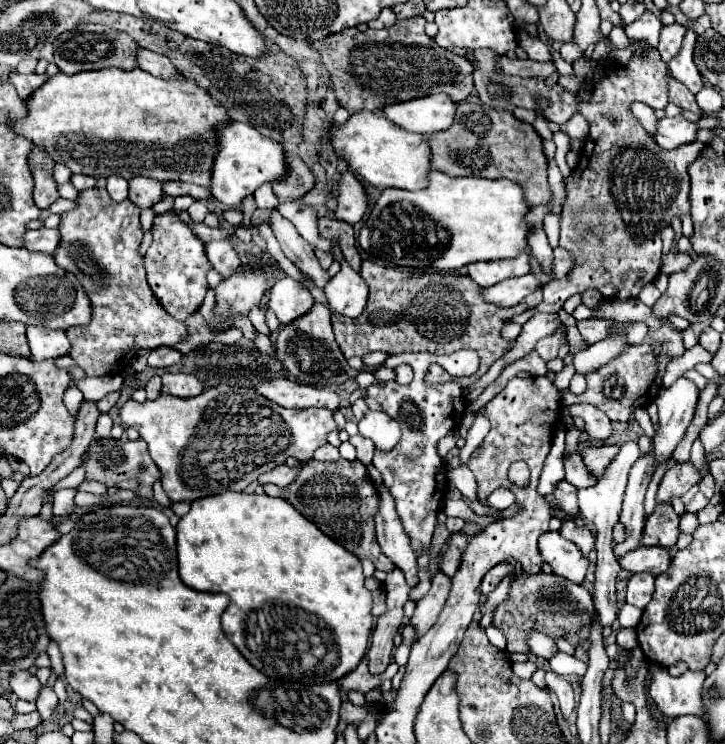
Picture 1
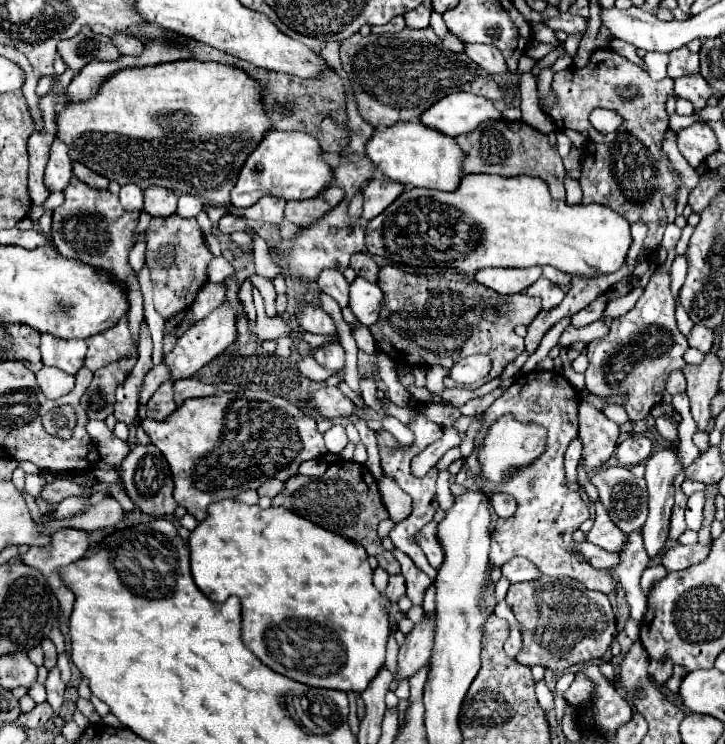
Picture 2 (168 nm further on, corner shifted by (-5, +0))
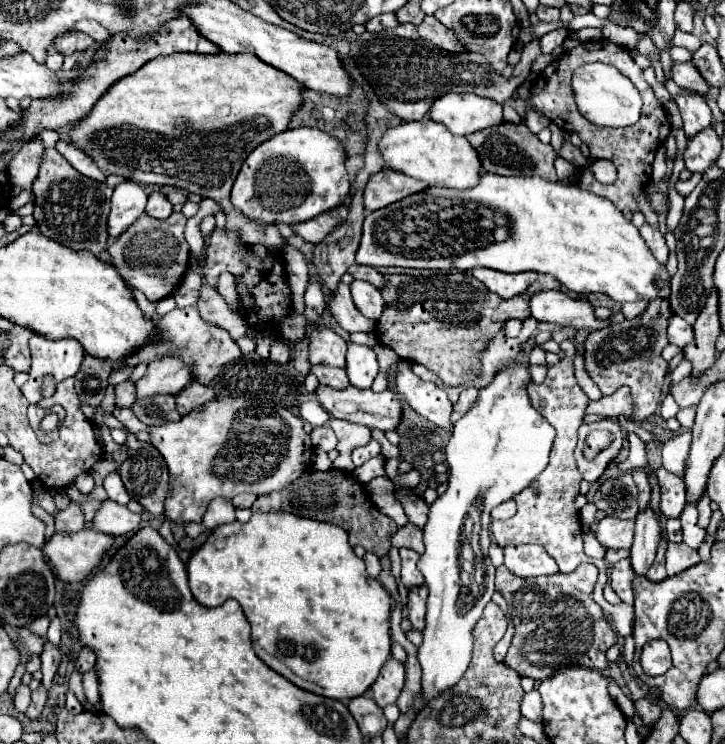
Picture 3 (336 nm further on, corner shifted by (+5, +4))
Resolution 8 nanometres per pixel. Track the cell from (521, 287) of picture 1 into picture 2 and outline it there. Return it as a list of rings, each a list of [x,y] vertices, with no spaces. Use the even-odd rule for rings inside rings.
[[[540,277],[534,285],[530,285],[526,289],[526,293],[530,297],[540,297],[544,309],[552,309],[564,299],[564,291],[558,285],[554,285],[552,281],[548,281],[546,277]]]

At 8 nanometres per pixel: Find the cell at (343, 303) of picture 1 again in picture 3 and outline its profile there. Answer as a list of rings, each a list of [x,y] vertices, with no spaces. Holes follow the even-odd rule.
[[[354,281],[350,285],[350,289],[352,289],[354,305],[360,309],[360,313],[370,319],[380,319],[380,315],[384,311],[384,299],[382,299],[380,289],[376,289],[374,285],[368,285],[364,281]]]

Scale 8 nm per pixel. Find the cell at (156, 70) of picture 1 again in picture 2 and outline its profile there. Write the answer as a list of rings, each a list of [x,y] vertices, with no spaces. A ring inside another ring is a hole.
[[[112,33],[110,39],[114,41],[114,45],[120,49],[122,55],[134,55],[134,53],[142,53],[142,41],[132,37],[132,35],[122,35],[122,33]]]

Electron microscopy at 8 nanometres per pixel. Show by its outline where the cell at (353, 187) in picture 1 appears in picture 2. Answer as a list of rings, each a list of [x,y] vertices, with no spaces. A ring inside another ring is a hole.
[[[376,175],[374,179],[370,179],[370,183],[364,189],[366,203],[364,203],[362,219],[370,221],[376,215],[380,215],[402,191],[404,191],[404,187],[400,183],[388,179],[388,177],[384,177],[384,181],[382,181],[380,175]]]

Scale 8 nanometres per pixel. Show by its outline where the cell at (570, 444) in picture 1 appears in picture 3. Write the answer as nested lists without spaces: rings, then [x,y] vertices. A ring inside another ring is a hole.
[[[604,517],[596,527],[596,539],[608,549],[630,549],[634,541],[634,519]]]

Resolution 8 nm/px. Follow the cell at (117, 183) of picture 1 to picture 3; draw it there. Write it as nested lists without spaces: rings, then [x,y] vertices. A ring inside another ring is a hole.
[[[124,181],[114,187],[112,209],[108,217],[108,245],[144,213],[146,201],[148,193],[134,181]]]

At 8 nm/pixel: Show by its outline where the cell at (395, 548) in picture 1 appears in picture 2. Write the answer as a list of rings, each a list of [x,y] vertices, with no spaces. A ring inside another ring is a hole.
[[[392,549],[392,555],[400,563],[402,575],[406,577],[406,587],[408,587],[406,595],[410,597],[412,605],[420,605],[422,597],[424,597],[424,591],[428,589],[428,585],[432,583],[432,579],[426,573],[422,573],[422,569],[418,569],[414,565],[414,561],[410,561],[410,557],[406,557],[406,553],[402,553],[398,549]]]

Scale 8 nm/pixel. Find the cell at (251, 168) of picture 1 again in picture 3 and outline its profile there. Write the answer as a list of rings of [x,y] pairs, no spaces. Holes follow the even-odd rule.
[[[288,129],[264,141],[248,155],[232,187],[232,205],[250,219],[268,225],[298,225],[314,219],[346,203],[352,191],[346,157],[344,145],[320,129]]]

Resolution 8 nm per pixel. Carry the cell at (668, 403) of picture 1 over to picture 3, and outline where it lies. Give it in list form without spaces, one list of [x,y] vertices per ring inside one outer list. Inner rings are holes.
[[[648,507],[636,517],[636,537],[630,549],[630,563],[634,575],[644,575],[648,571],[648,565],[652,565],[654,561],[658,541],[660,541],[660,523],[654,511]]]

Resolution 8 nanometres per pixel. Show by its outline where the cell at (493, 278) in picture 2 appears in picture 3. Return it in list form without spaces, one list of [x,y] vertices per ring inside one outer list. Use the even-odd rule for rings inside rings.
[[[472,269],[472,275],[482,281],[492,293],[504,297],[504,299],[510,299],[514,295],[520,295],[524,293],[532,281],[536,281],[538,273],[500,273],[500,271],[494,271],[494,269]]]

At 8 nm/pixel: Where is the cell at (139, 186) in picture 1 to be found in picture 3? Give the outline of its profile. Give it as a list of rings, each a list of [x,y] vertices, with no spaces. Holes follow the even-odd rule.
[[[152,193],[146,205],[146,213],[154,219],[166,219],[172,215],[172,203],[166,199],[164,193]]]

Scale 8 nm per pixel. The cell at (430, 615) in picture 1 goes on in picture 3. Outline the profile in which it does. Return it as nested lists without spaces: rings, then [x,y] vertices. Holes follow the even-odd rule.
[[[388,659],[388,663],[382,667],[378,679],[372,685],[372,697],[378,707],[386,707],[396,703],[400,691],[404,687],[404,665],[396,659]]]

